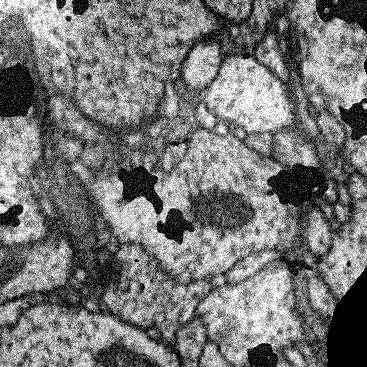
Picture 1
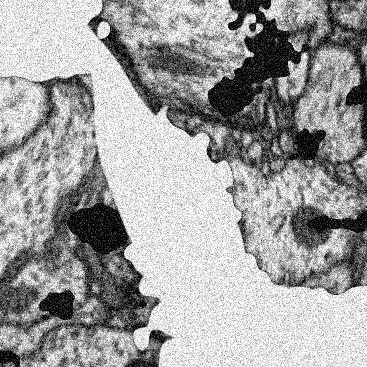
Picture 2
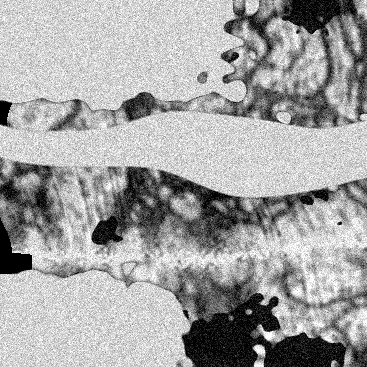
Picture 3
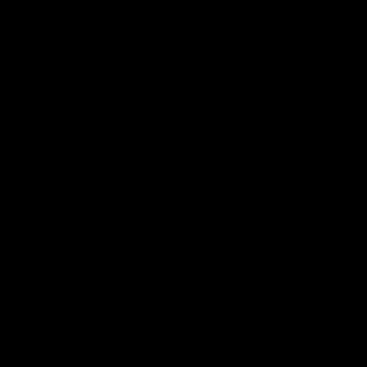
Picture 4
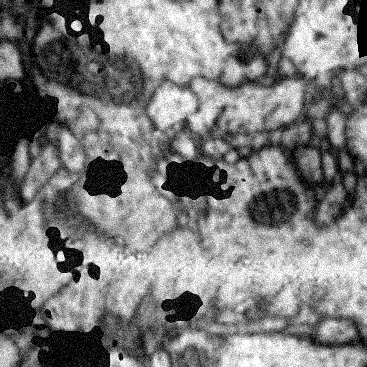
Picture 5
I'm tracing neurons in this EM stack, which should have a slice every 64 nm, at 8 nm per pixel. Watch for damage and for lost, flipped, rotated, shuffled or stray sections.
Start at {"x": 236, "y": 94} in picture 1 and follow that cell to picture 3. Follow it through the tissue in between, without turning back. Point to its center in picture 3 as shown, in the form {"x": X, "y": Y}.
{"x": 295, "y": 61}

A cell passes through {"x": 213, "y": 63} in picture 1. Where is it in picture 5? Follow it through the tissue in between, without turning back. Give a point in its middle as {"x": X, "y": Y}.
{"x": 171, "y": 112}

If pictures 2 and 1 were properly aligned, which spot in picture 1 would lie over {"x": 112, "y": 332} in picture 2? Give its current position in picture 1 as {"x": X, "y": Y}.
{"x": 90, "y": 319}

